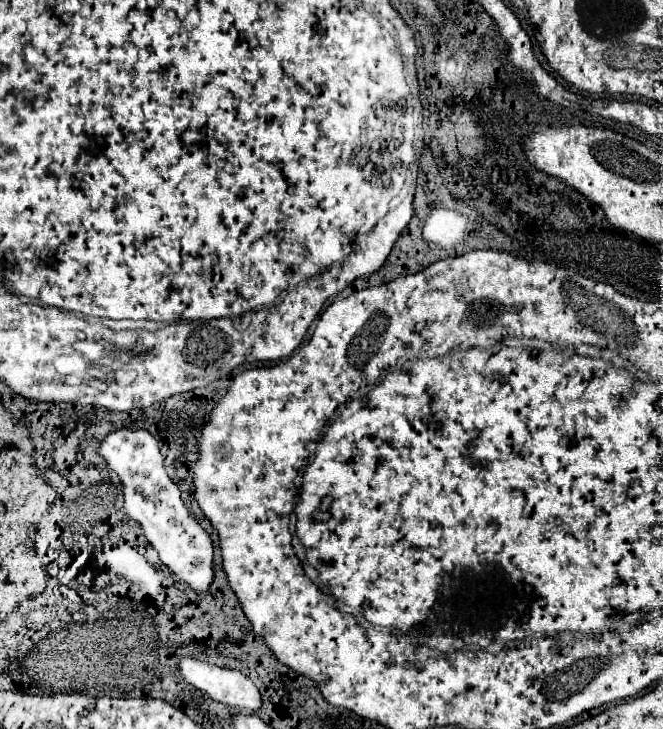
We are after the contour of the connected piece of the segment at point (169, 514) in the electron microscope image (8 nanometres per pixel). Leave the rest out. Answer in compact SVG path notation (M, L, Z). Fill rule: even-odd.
M122 427L108 433L100 441L98 455L108 463L108 469L120 477L124 487L126 515L142 525L146 539L158 551L162 563L170 567L180 581L196 589L196 593L208 591L212 581L212 539L184 507L178 485L174 485L164 469L164 457L160 455L158 439L146 429Z

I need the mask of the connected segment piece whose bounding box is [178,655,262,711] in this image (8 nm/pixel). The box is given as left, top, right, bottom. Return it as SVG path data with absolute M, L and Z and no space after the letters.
M182 655L178 657L178 673L184 677L184 681L206 693L210 699L230 705L234 709L256 711L262 705L256 685L240 671L224 669Z

